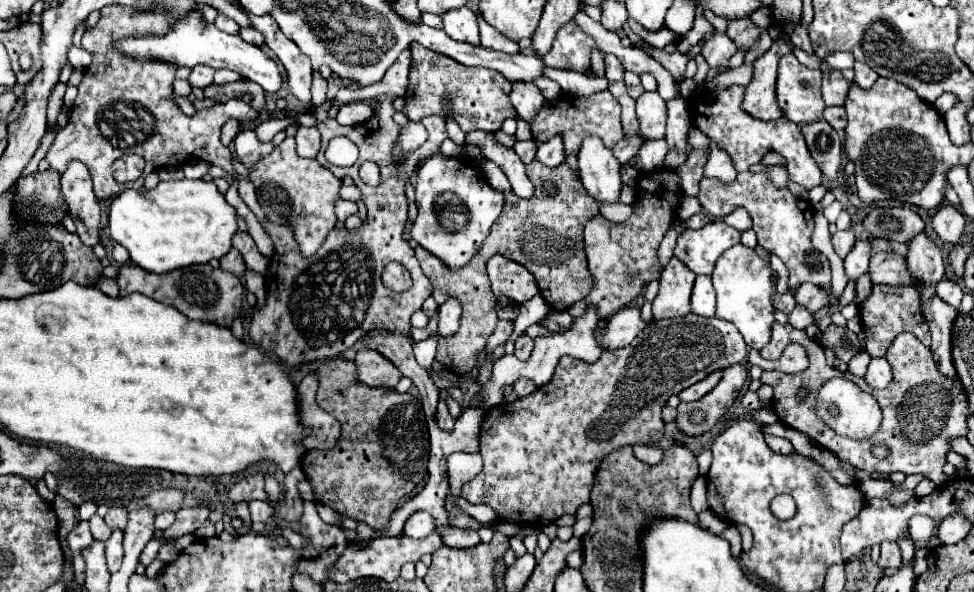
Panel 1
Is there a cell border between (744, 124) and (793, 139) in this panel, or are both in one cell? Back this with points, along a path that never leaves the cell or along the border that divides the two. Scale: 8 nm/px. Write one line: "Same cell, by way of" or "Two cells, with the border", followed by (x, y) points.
Same cell, by way of (783, 141)

